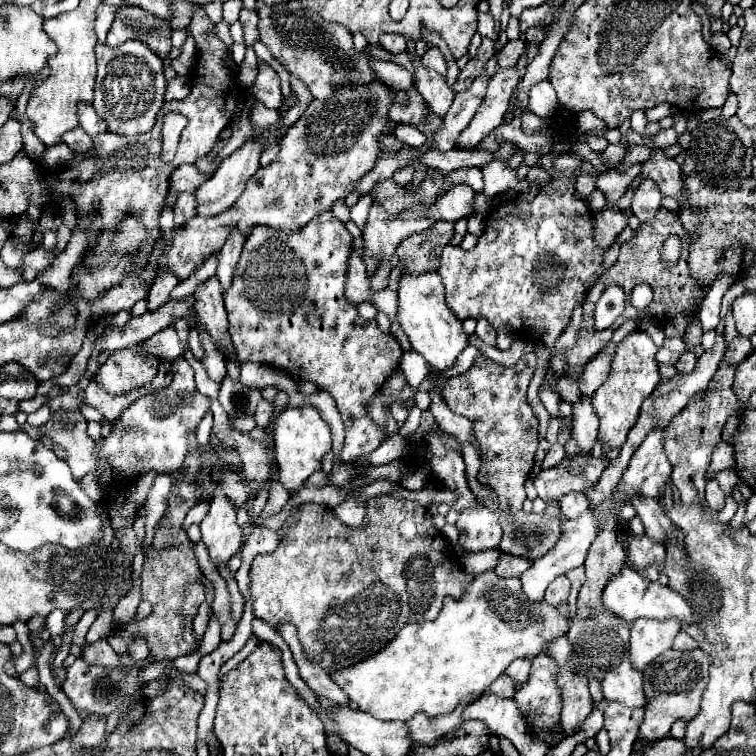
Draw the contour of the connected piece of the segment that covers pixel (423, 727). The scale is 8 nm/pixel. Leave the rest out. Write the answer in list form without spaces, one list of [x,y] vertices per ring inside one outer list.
[[[460,704],[460,708],[452,714],[446,714],[446,716],[426,716],[424,712],[418,712],[414,714],[406,726],[408,726],[408,736],[412,742],[416,744],[424,744],[424,746],[432,746],[440,736],[444,736],[448,730],[456,728],[460,724],[460,712],[462,708],[466,708],[466,704]]]

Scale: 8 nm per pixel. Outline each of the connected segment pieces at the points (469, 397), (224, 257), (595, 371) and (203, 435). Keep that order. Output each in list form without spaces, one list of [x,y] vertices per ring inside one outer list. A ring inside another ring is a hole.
[[[532,352],[522,356],[520,362],[512,368],[478,358],[468,372],[448,378],[442,390],[444,402],[454,414],[460,414],[468,420],[478,420],[478,444],[482,444],[482,452],[486,452],[478,480],[482,484],[490,480],[492,488],[500,496],[500,508],[508,514],[522,510],[522,502],[526,498],[524,482],[534,466],[534,454],[540,440],[538,418],[526,400],[526,390],[532,380],[534,366],[536,356]]]
[[[232,232],[230,240],[226,240],[222,252],[218,254],[218,270],[216,270],[216,278],[220,280],[222,288],[230,288],[232,284],[232,276],[234,276],[234,268],[238,264],[242,246],[244,246],[246,238],[240,232]]]
[[[610,342],[602,352],[598,352],[594,356],[594,360],[590,360],[586,364],[582,376],[578,378],[578,386],[580,386],[582,396],[592,396],[602,386],[602,382],[608,378],[614,352],[616,352],[616,344]]]
[[[206,412],[206,414],[204,414],[204,418],[202,418],[202,422],[200,422],[200,424],[198,424],[198,428],[196,428],[200,448],[204,448],[204,446],[208,444],[210,432],[212,432],[212,412]]]

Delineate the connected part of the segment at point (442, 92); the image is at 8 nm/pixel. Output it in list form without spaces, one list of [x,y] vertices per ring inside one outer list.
[[[412,54],[412,64],[416,66],[416,70],[414,70],[416,90],[422,94],[426,104],[430,104],[430,110],[436,116],[440,116],[440,118],[446,116],[446,112],[454,100],[454,92],[448,88],[446,80],[442,76],[438,76],[438,72],[426,70],[416,54]]]

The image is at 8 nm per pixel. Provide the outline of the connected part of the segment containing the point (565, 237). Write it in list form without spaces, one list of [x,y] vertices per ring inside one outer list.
[[[532,168],[528,172],[530,180],[544,184],[538,196],[532,202],[520,200],[514,206],[500,206],[486,222],[484,234],[478,238],[478,244],[472,250],[464,252],[458,248],[454,252],[454,246],[448,244],[440,258],[440,276],[446,288],[446,302],[458,320],[482,316],[494,328],[508,328],[516,334],[528,334],[532,340],[538,340],[546,344],[546,348],[554,350],[556,338],[568,326],[574,306],[584,302],[588,278],[598,272],[606,250],[594,246],[592,214],[588,202],[574,192],[576,178],[572,170],[562,172],[552,182],[546,182],[548,174],[550,170]]]

